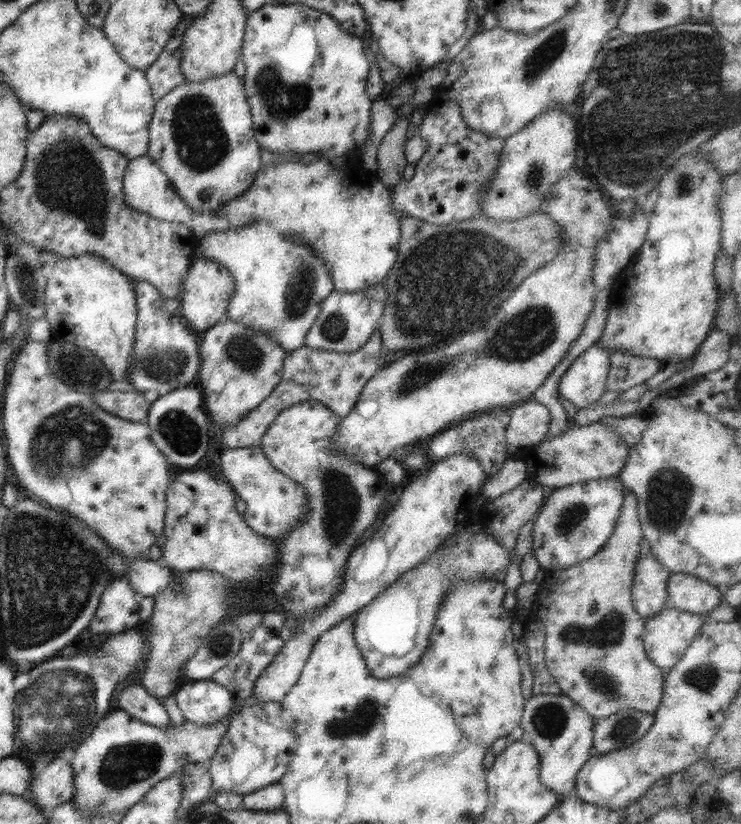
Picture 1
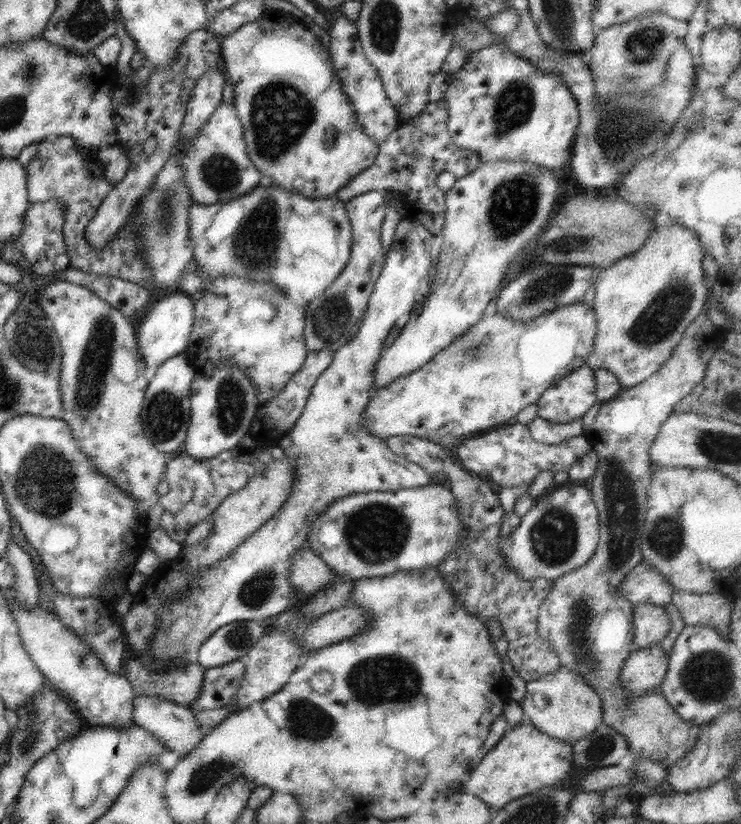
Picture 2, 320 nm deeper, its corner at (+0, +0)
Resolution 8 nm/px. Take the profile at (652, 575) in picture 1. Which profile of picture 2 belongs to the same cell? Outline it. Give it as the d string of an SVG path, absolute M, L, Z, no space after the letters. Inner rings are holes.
M641 602L633 607L633 644L634 650L661 644L670 632L669 615L663 607Z

